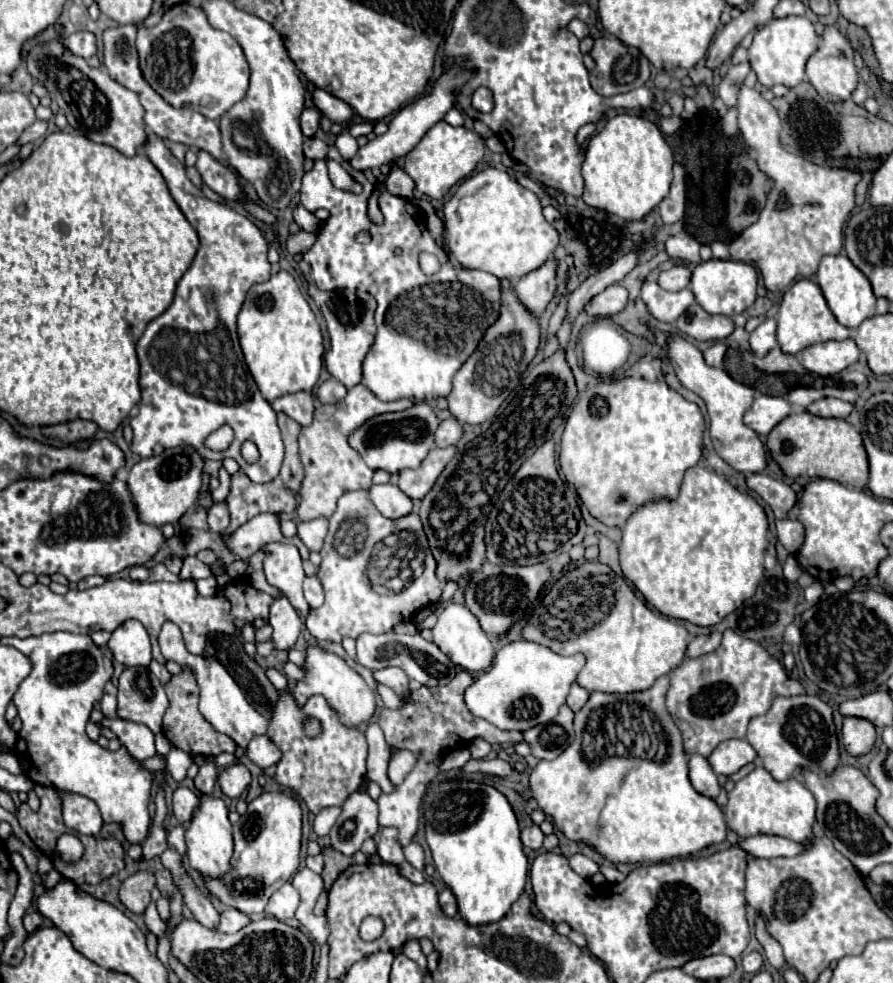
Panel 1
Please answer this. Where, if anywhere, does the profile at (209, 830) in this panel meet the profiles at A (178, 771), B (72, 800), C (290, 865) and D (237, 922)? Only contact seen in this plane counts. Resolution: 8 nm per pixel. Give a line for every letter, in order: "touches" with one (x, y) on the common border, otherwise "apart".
A: apart
B: apart
C: touches (230, 858)
D: apart

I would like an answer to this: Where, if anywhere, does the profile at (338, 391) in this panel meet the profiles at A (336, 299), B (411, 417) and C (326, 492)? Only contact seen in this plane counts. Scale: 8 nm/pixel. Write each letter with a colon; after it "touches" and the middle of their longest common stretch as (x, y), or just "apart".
A: touches (338, 381)
B: apart
C: touches (335, 402)

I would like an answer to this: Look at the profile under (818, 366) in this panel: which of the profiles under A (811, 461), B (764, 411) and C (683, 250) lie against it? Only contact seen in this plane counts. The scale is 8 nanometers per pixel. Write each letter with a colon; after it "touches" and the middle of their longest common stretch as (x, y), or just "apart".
A: apart
B: apart
C: apart

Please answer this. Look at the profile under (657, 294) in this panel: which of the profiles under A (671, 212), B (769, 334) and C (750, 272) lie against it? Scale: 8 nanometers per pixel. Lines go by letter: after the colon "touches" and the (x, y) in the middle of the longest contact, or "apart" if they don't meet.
A: apart
B: apart
C: touches (693, 294)

